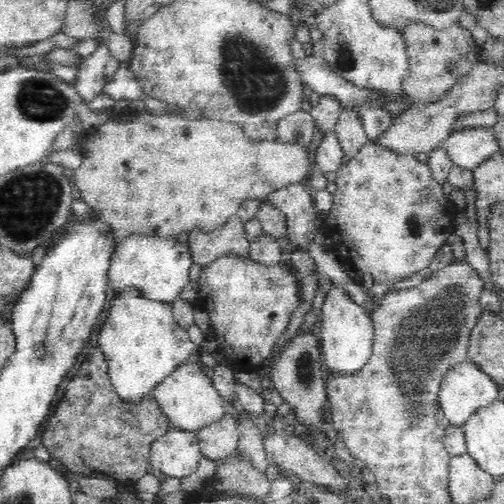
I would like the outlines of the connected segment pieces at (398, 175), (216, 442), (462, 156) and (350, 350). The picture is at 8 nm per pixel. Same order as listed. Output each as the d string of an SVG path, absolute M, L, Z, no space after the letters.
M366 139L335 172L337 188L332 192L331 214L338 214L344 224L340 234L348 244L352 266L372 274L376 283L390 285L424 270L452 233L436 230L430 220L430 216L446 216L440 208L450 201L443 195L441 183L430 176L426 163L378 139Z
M227 409L221 418L195 433L202 455L211 460L228 456L238 446L239 422Z
M493 126L463 127L448 135L442 144L452 162L475 169L500 151Z
M332 285L325 292L318 322L320 324L319 347L324 362L332 370L353 371L360 368L371 352L373 326L369 317L369 308L356 304L346 288Z

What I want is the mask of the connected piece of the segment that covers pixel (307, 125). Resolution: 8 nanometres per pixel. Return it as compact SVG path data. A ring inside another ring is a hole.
M300 109L283 116L278 121L276 135L282 140L300 141L309 146L315 126L312 113Z

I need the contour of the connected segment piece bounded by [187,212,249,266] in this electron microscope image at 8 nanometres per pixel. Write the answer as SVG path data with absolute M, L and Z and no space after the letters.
M238 213L228 217L220 228L195 227L187 240L194 263L204 266L224 253L249 256L249 240Z

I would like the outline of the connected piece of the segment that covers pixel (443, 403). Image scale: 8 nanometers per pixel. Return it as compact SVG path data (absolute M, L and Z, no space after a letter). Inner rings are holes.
M464 360L444 376L439 406L450 425L464 425L479 406L498 397L498 389L498 383L479 364Z

